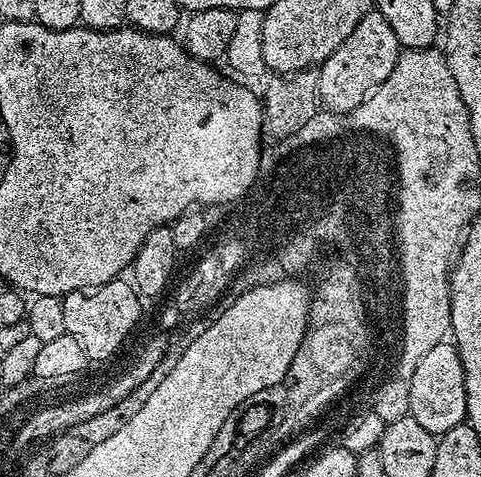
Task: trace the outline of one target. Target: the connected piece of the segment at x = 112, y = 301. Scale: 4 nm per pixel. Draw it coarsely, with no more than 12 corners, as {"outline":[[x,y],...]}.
{"outline":[[130,280],[63,294],[65,331],[107,361],[139,321]]}

